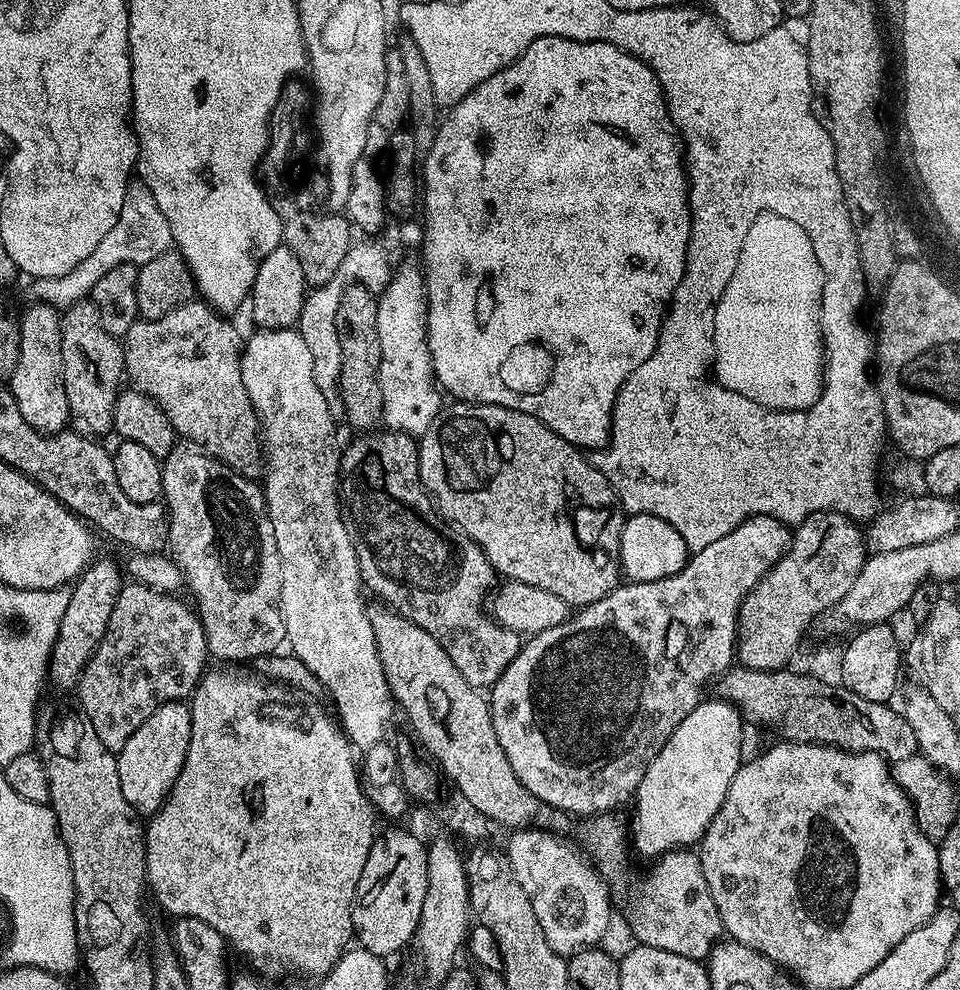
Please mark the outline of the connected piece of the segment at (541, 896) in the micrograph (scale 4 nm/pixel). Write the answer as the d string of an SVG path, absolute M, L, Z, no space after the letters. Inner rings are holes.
M529 826L513 831L509 836L512 837L506 849L508 861L514 870L514 878L518 878L522 890L526 890L526 898L530 898L530 906L534 906L534 915L538 918L538 926L542 926L542 934L546 934L546 942L550 942L557 954L565 958L574 952L581 952L583 948L599 945L612 920L612 900L608 897L605 877L589 863L583 851L580 853L570 841L563 840L555 831Z

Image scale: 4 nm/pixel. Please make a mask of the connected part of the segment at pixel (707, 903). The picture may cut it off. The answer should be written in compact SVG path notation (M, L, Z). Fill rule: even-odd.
M673 850L653 864L656 865L652 873L637 886L628 908L635 943L670 950L670 954L682 954L682 958L707 961L725 930L718 906L714 906L714 894L710 894L710 886L706 886L699 855L692 850Z

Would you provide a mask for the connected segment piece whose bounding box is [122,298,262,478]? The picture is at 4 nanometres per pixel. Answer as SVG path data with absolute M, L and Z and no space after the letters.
M193 298L185 303L180 304L174 310L170 310L170 314L162 314L162 318L157 320L137 319L134 326L130 326L130 330L122 338L124 346L124 371L127 379L132 379L131 387L138 392L145 392L154 402L158 402L158 406L166 414L166 418L172 423L172 429L176 431L177 437L184 436L189 445L202 446L203 451L208 455L220 460L223 464L227 464L229 468L236 469L241 476L256 478L262 472L262 441L258 431L258 421L256 411L250 402L250 394L246 394L246 386L242 386L242 370L240 369L240 354L242 351L242 335L231 324L231 319L225 318L216 309L208 307L203 299Z

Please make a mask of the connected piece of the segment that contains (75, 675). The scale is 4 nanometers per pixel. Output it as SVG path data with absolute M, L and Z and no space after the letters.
M108 558L95 559L77 577L70 590L71 596L67 602L66 614L62 614L62 626L58 626L58 638L48 659L46 676L54 687L75 689L84 667L88 664L88 659L92 657L106 634L110 614L123 585L124 576L121 567L119 570L117 564Z

